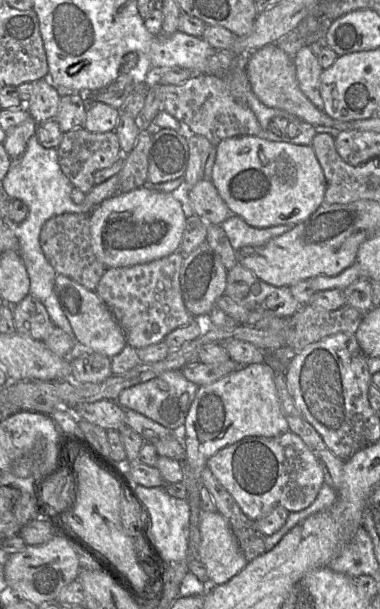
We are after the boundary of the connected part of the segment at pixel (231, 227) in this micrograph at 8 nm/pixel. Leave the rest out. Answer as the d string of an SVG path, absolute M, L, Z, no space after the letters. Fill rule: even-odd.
M231 215L221 224L234 251L243 247L258 247L265 245L271 239L293 229L293 225L280 225L269 228L254 228L248 225L241 217Z

